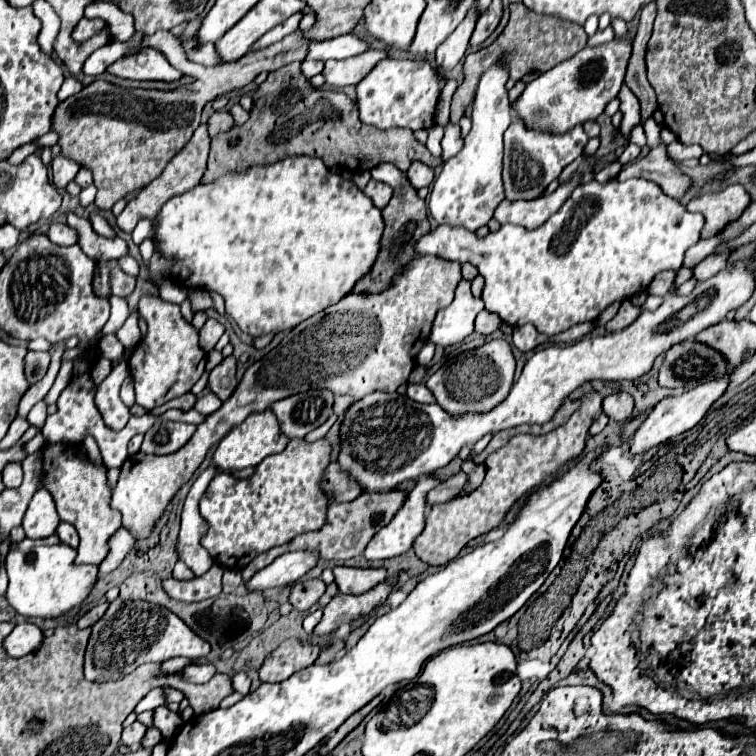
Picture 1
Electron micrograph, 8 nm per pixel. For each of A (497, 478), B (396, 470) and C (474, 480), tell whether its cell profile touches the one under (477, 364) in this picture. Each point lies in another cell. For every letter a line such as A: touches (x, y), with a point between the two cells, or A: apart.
A: apart
B: touches (474, 411)
C: apart

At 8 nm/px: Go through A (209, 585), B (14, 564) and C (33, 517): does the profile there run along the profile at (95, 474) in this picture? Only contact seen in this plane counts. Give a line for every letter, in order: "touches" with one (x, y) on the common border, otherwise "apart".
A: apart
B: touches (82, 564)
C: touches (53, 502)

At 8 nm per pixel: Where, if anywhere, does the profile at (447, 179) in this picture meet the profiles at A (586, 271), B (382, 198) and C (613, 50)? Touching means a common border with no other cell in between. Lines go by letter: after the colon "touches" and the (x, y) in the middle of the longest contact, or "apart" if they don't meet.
A: touches (458, 226)
B: apart
C: touches (511, 109)

